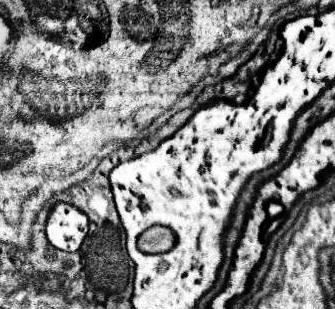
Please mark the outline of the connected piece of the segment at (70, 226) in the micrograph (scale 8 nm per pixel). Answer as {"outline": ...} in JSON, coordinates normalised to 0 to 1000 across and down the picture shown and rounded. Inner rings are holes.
{"outline":[[[176,657],[158,670],[140,715],[140,773],[182,812],[230,812],[260,761],[254,709],[176,702]]]}

